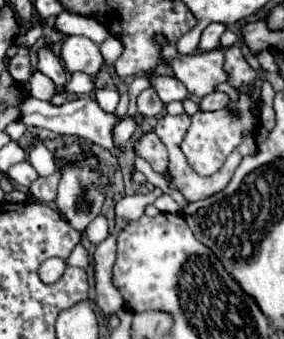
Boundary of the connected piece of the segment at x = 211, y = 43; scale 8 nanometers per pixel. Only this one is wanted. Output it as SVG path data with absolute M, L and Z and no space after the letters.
M209 24L203 34L201 34L201 44L199 44L199 50L203 52L209 52L209 50L215 50L219 48L219 36L225 32L225 24Z

